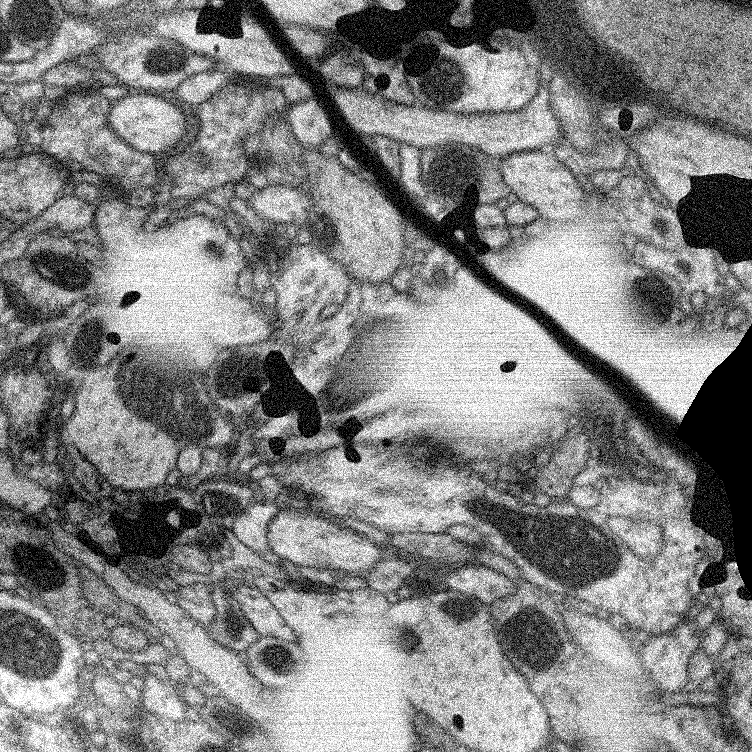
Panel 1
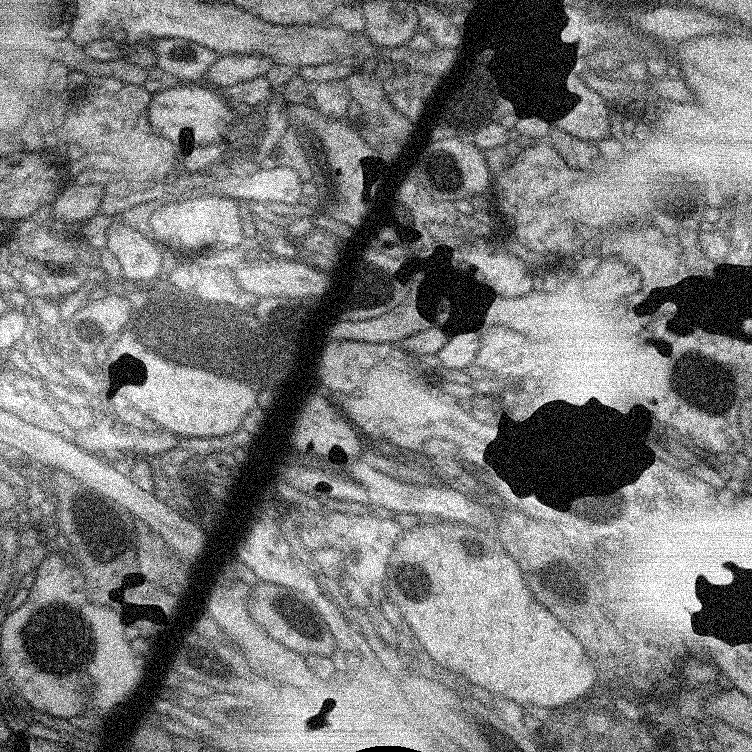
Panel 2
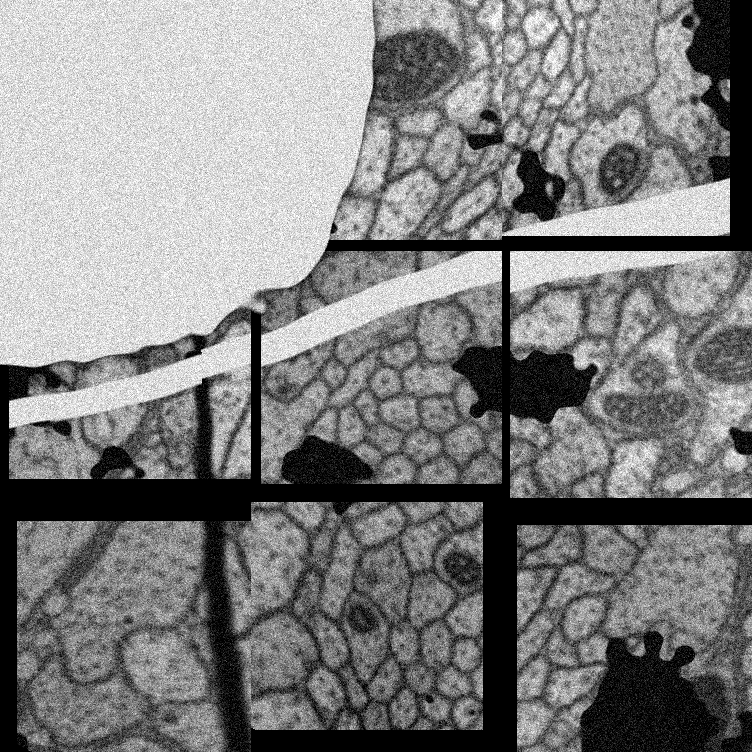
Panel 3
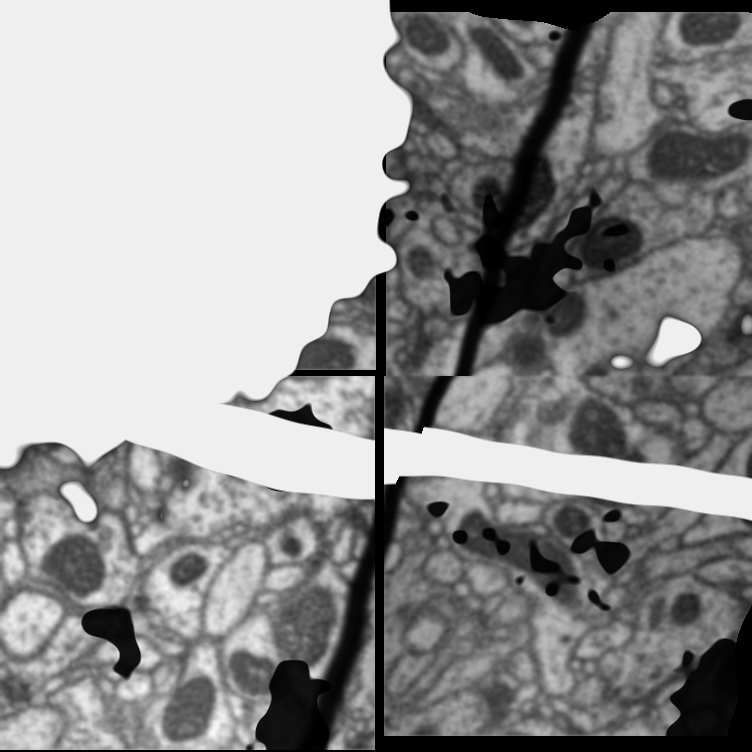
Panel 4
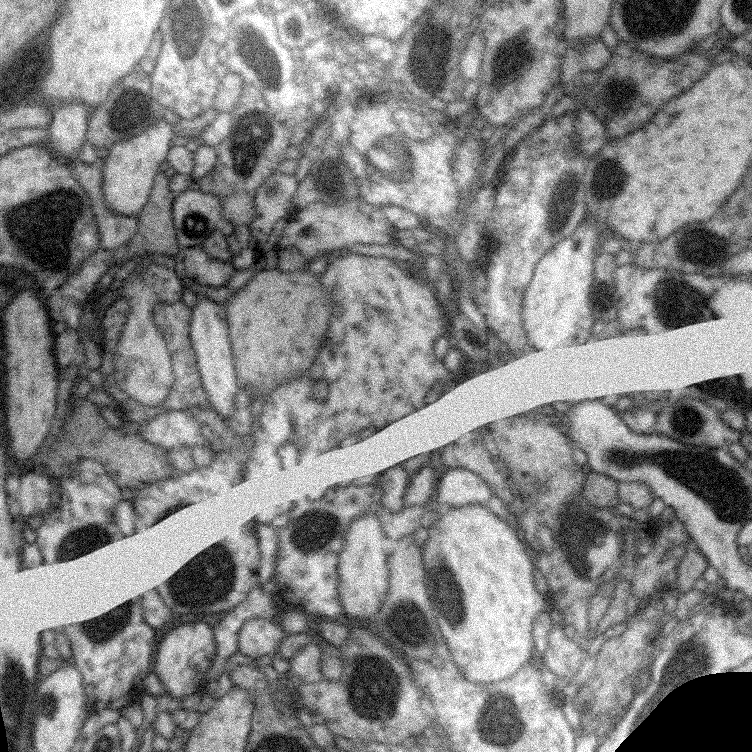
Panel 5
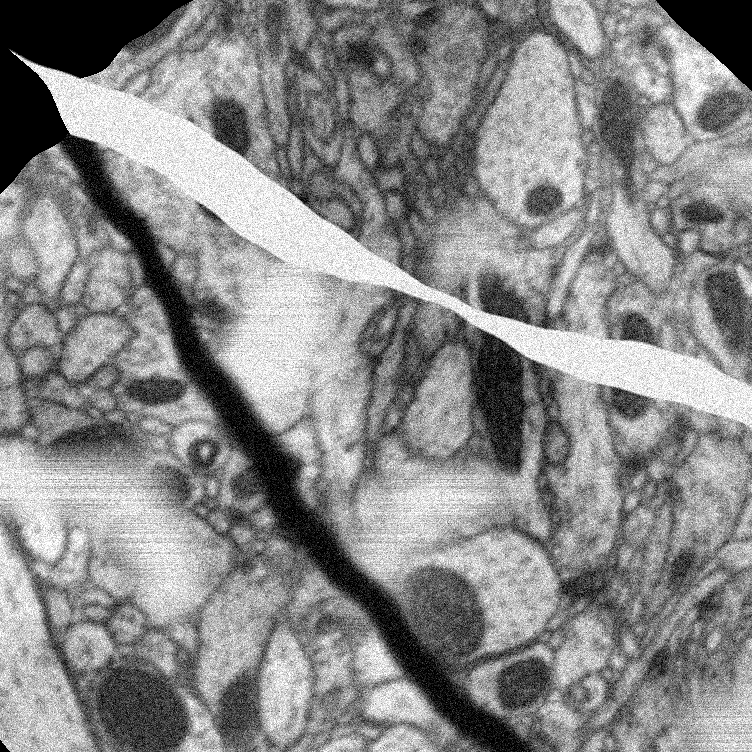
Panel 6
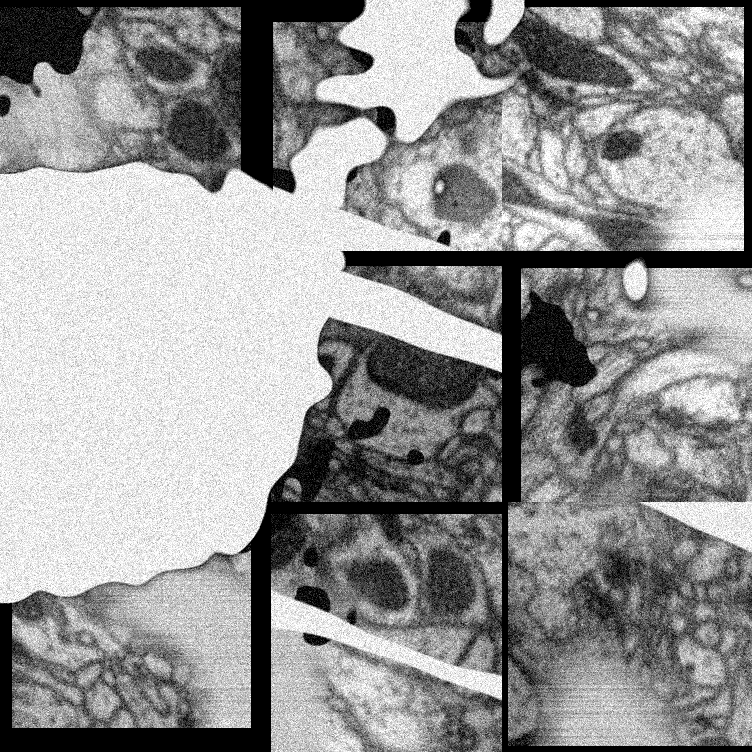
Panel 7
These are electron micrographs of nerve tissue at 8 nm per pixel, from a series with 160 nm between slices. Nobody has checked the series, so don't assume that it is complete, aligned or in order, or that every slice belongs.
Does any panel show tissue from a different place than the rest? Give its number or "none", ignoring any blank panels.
3

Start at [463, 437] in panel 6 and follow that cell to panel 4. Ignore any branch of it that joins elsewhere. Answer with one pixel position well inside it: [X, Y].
[462, 397]

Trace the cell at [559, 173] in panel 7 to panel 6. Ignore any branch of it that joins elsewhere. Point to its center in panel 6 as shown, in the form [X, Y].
[569, 263]

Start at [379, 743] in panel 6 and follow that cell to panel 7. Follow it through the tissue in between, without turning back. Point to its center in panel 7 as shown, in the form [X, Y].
[612, 369]

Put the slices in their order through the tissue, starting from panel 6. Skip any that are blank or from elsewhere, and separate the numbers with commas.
6, 7, 2, 1, 4, 5

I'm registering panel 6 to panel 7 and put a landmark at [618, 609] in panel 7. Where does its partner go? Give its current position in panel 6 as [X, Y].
[410, 19]

